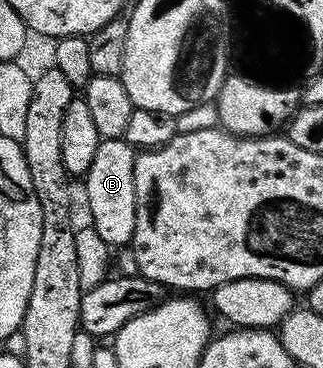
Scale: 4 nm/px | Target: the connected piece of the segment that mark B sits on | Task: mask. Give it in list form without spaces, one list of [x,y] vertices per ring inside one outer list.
[[[117,138],[103,139],[95,151],[95,159],[91,159],[91,167],[83,175],[85,181],[85,201],[89,204],[91,227],[110,247],[125,247],[133,240],[135,231],[135,159],[137,153],[128,141]]]

